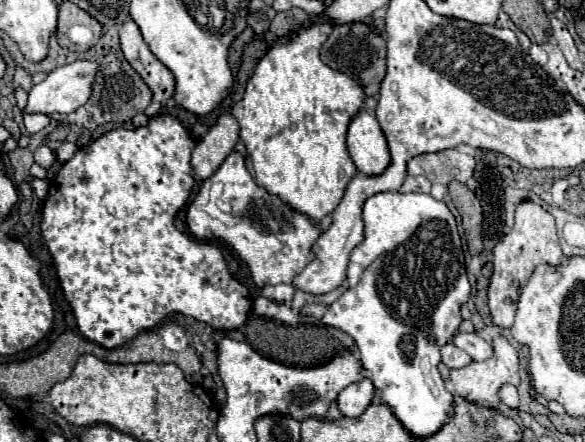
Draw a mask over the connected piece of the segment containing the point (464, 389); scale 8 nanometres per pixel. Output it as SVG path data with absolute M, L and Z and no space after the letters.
M497 336L493 340L495 344L495 356L485 360L485 362L471 362L469 366L461 368L461 370L451 370L451 376L449 380L453 382L453 388L455 388L455 394L469 400L469 402L475 402L475 404L481 404L481 406L497 406L501 400L497 398L497 390L503 386L503 384L519 384L519 358L517 358L517 350L501 336Z

